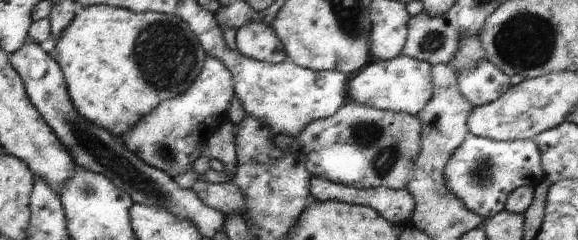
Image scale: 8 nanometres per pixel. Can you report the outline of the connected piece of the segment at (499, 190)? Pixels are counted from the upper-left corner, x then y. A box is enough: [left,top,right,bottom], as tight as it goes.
[444,135,543,218]

